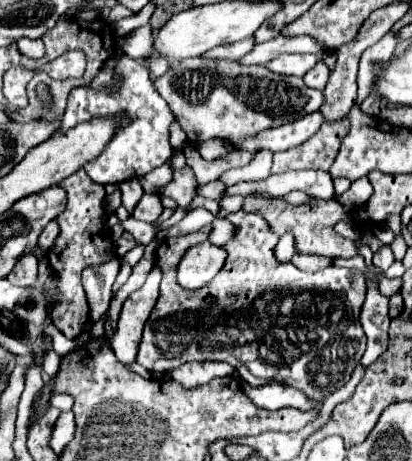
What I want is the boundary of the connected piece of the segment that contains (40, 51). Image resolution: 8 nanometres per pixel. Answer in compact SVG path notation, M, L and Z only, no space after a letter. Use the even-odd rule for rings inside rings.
M22 37L16 41L20 53L24 53L26 57L42 57L44 55L44 45L40 39L28 39L28 37Z

